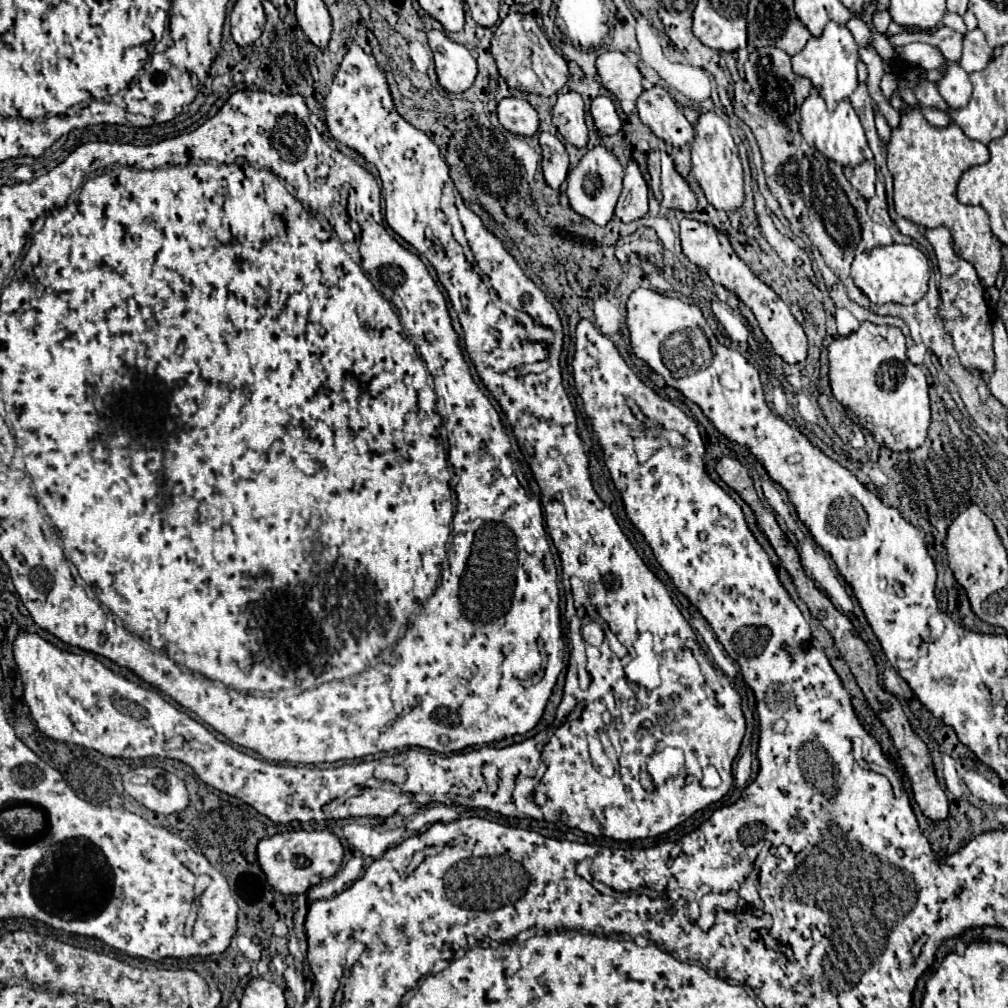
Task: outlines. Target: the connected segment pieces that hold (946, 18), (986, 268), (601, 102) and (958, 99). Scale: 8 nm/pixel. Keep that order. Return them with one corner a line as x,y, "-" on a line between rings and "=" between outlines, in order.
946,12
942,18
942,25
960,32
963,37
965,37
967,33
967,28
963,21
963,18
955,13
=
918,108
902,114
900,128
892,130
892,138
888,142
888,170
894,176
894,208
898,216
904,216
924,228
946,226
952,232
956,254
976,268
976,274
986,290
994,286
1002,266
1000,244
992,240
984,208
962,206
956,200
956,186
968,168
986,164
988,160
990,154
982,142
968,138
956,124
950,124
948,128
934,128
926,122
=
598,96
590,104
590,114
594,118
594,124
602,136
614,136
622,128
622,120
618,118
616,106
608,96
=
944,62
944,78
938,82
938,92
946,100
948,108
958,110
970,102
972,84
968,80
968,72
960,68
956,62

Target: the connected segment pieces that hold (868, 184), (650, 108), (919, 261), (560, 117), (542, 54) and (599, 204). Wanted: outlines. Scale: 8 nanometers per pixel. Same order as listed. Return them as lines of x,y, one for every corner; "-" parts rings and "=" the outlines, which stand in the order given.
862,162
856,168
846,168
846,178
848,182
860,192
860,196
864,200
870,200
874,196
874,182
876,182
876,172
874,172
874,164
872,162
=
662,86
644,90
638,98
640,120
666,144
674,148
692,144
694,128
=
890,244
872,248
868,252
862,252
852,262
852,280
854,284
874,302
874,304
916,304
928,290
928,278
930,268
926,256
912,244
=
560,92
552,108
552,124
576,148
588,144
588,128
584,122
584,102
576,92
=
512,12
502,20
502,24
496,28
492,38
492,56
506,84
522,92
530,92
538,96
554,96
558,90
562,90
562,86
570,78
566,60
550,46
548,38
540,30
532,14
=
604,146
592,148
590,152
584,154
578,166
568,174
566,196
568,196
570,208
580,216
592,220
594,224
606,226
614,216
614,206
622,192
622,178
624,178
624,168
616,160
616,156

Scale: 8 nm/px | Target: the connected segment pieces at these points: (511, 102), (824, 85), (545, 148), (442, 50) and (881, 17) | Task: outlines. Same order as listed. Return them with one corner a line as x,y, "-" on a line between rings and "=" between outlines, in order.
504,98
498,104
498,120
508,132
518,136
534,136
538,132
538,114
526,100
=
830,22
824,28
822,36
810,38
808,44
804,46
804,50
792,58
794,74
804,76
814,84
814,88
824,98
830,112
838,106
840,100
846,100
858,88
856,64
858,64
858,44
854,42
852,34
846,26
838,26
834,22
=
540,132
540,148
542,148
542,172
544,180
550,188
560,188
568,174
568,154
564,144
550,132
=
442,30
428,32
428,44
434,52
438,84
450,92
460,94
468,90
476,78
476,60
462,46
452,42
=
874,10
872,14
872,22
874,22
874,28
884,34
886,32
886,26
890,24
890,14
886,10

